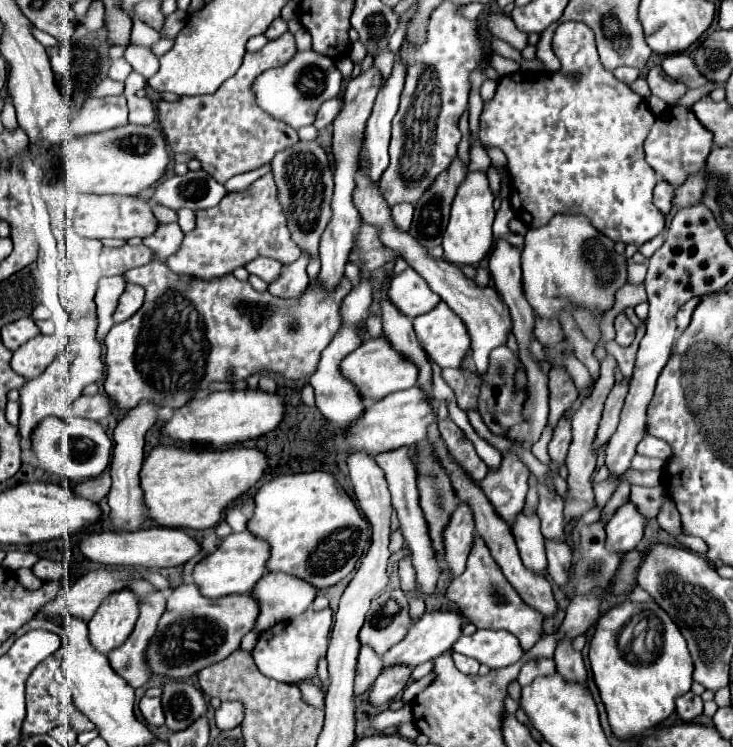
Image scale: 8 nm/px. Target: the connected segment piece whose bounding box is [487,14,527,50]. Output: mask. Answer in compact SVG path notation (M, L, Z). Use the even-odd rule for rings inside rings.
M493 14L493 16L487 18L487 26L489 26L489 30L491 30L493 36L505 40L515 50L523 50L527 46L527 34L523 34L521 30L517 30L517 26L513 24L513 20L509 16Z

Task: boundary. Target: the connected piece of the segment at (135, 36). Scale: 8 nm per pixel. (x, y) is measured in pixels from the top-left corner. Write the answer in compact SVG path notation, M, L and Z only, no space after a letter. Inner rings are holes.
M135 20L133 28L131 28L131 42L135 46L143 46L143 48L151 48L153 44L157 44L161 40L161 34L153 28L149 28L147 24L141 24Z

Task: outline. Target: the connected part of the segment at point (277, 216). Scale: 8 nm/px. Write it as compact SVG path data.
M269 172L255 180L247 190L229 192L215 208L199 210L195 230L185 234L181 248L177 254L169 256L167 266L181 274L211 280L213 276L231 274L257 256L269 256L281 264L291 264L301 256L301 250L289 236L287 220L277 200L277 186Z

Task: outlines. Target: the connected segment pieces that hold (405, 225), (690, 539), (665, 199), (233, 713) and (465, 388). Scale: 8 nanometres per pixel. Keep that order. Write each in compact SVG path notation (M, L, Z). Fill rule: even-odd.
M407 204L393 206L393 210L391 210L391 220L393 220L393 224L395 224L399 230L409 230L411 218L413 218L413 206L407 206Z
M676 535L675 536L676 540L679 540L681 545L698 552L700 554L706 554L708 547L706 543L698 537L694 536L687 536L687 535Z
M659 178L659 184L655 186L655 192L653 192L653 202L655 206L667 216L673 208L673 196L675 196L675 188L669 186L669 182L663 182Z
M223 702L215 712L215 724L219 730L233 730L243 720L243 706L239 702Z
M443 370L443 378L445 382L455 390L457 396L457 404L461 410L469 412L469 410L477 410L477 400L479 400L479 374L471 372L471 370Z

